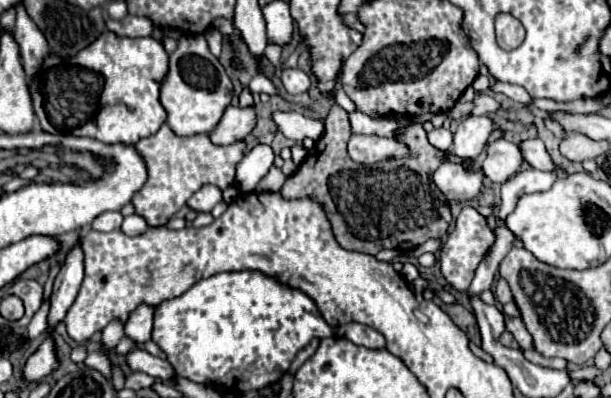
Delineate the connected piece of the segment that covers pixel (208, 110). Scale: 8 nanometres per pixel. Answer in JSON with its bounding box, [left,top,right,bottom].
[161,35,233,137]

